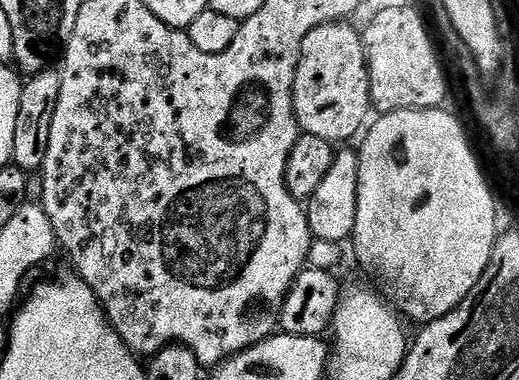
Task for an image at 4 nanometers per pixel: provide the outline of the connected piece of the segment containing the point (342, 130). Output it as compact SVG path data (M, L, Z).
M331 21L327 25L315 27L307 35L307 39L303 39L301 58L297 64L293 84L293 110L297 116L298 126L304 132L317 135L332 143L339 143L339 141L349 143L353 136L356 138L362 132L366 124L365 116L371 113L369 61L365 57L365 42L362 34L358 30L356 33L349 23Z

